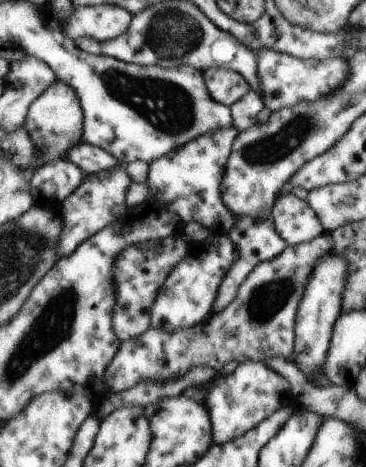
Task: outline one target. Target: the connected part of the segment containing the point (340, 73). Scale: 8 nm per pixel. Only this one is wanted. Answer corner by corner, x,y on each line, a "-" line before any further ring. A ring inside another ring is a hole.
259,49
254,54
257,59
259,83
256,93
262,99
263,107
270,112
299,104
299,101
317,101
323,95
333,93
333,89
341,87
349,75
345,59
336,54
323,60
300,59
273,49

